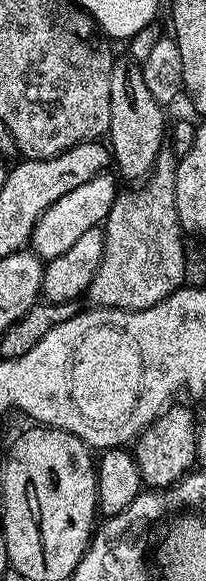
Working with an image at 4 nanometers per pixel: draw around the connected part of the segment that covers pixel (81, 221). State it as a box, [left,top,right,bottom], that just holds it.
[29,173,120,261]

